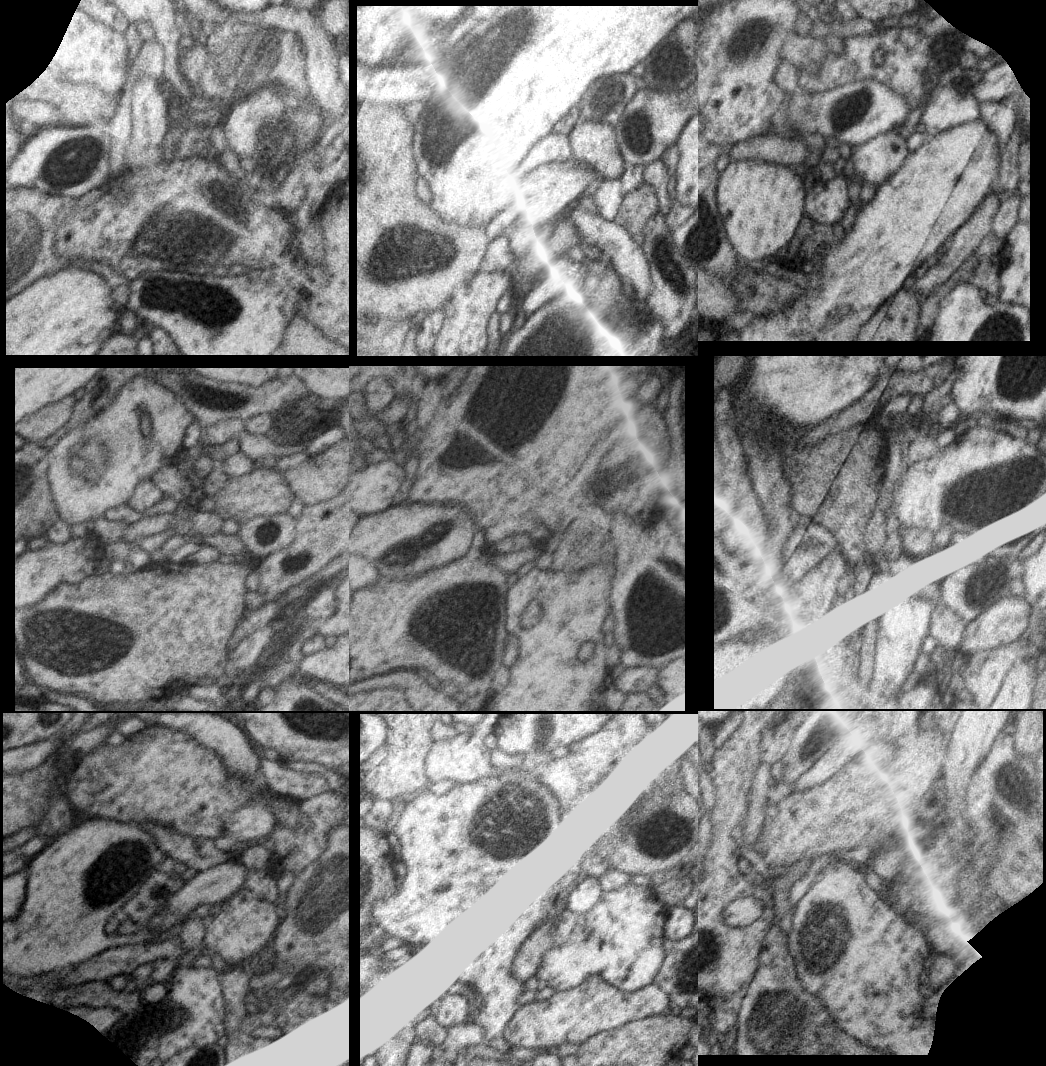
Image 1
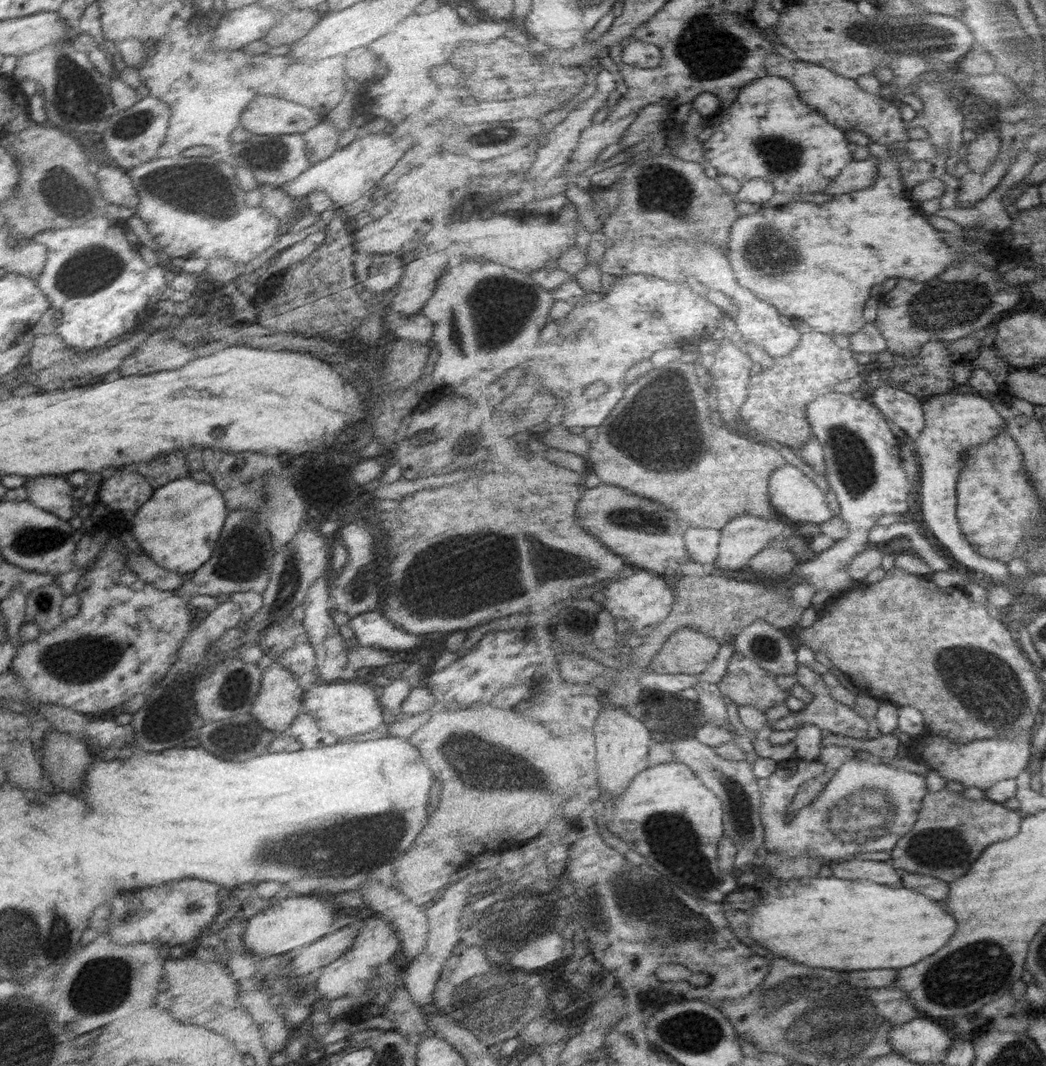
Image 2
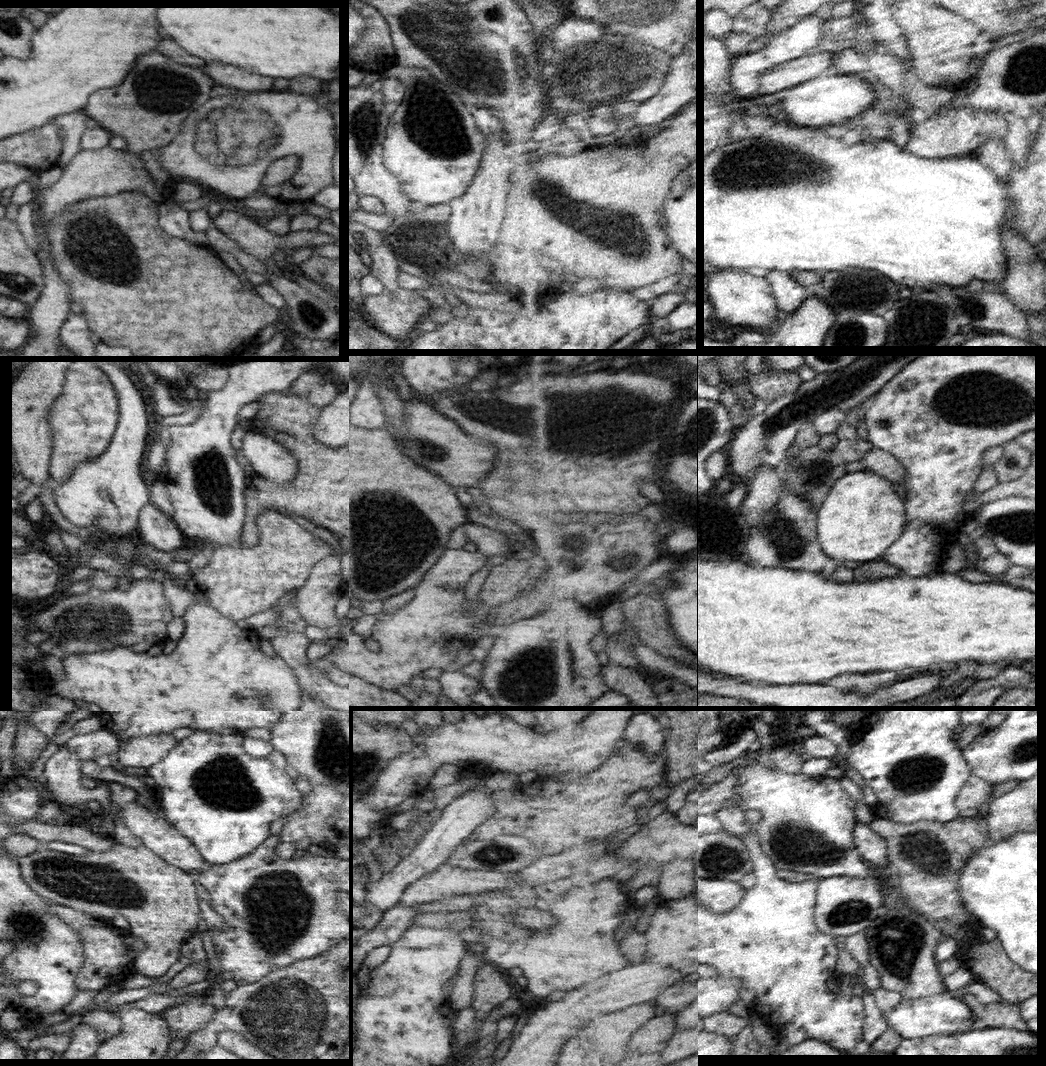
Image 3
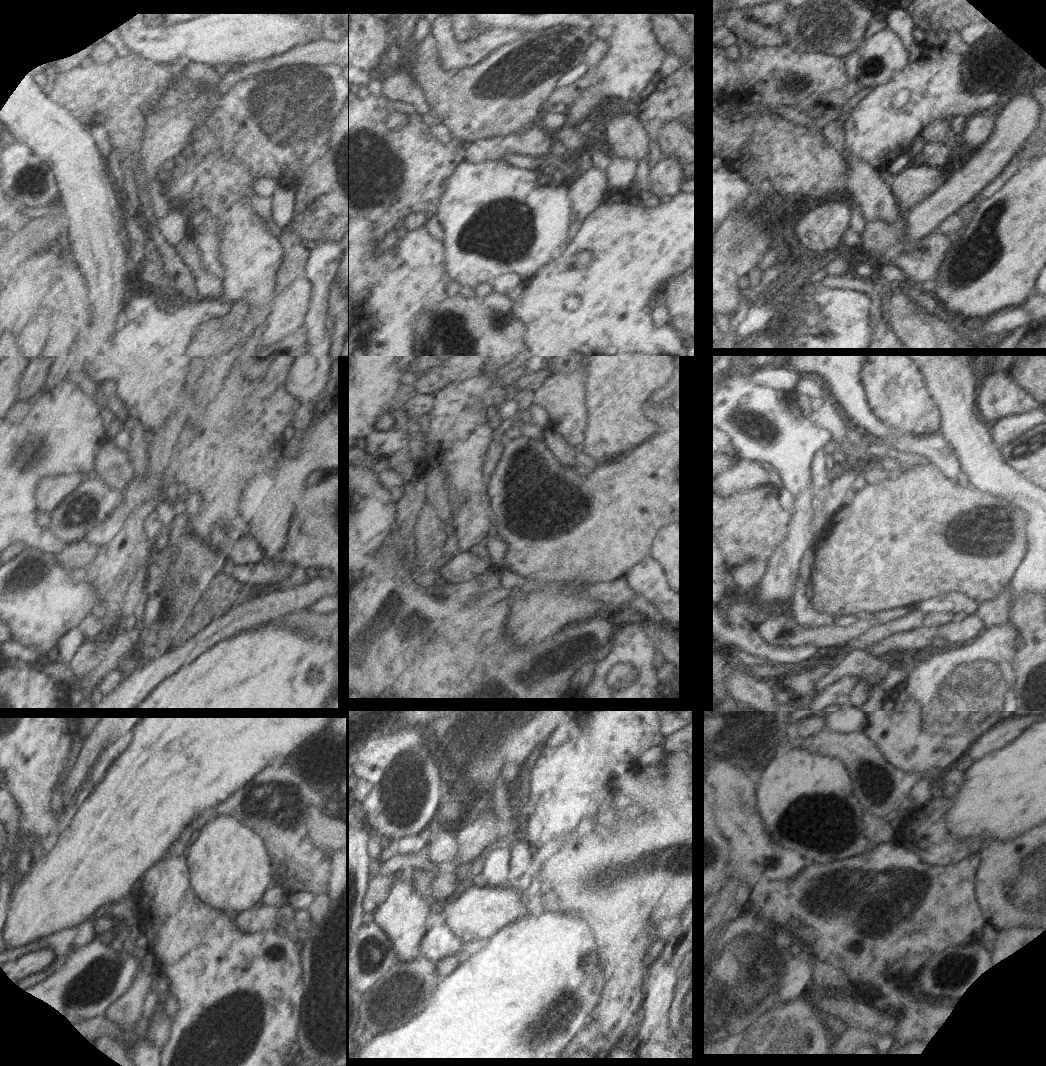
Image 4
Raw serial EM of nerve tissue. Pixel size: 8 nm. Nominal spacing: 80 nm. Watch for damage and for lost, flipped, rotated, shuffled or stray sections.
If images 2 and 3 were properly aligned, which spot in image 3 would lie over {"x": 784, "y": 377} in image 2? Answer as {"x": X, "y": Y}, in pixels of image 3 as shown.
{"x": 267, "y": 578}

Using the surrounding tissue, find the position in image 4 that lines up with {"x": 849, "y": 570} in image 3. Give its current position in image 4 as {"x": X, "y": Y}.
{"x": 198, "y": 824}

